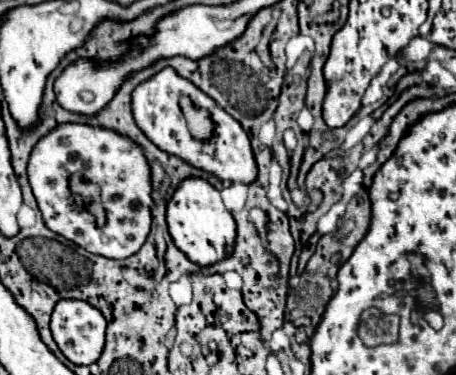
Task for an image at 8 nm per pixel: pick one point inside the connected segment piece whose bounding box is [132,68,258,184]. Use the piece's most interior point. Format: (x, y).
(228, 155)

